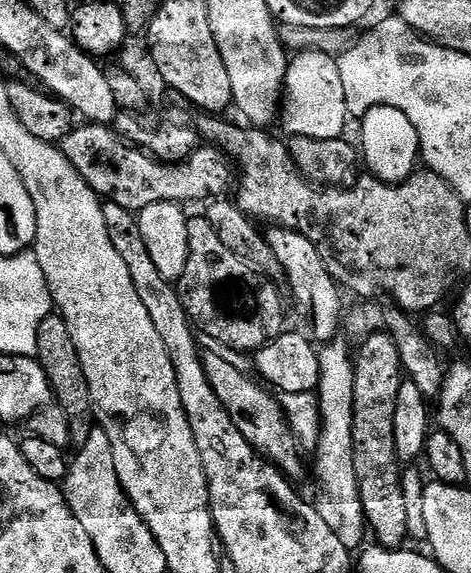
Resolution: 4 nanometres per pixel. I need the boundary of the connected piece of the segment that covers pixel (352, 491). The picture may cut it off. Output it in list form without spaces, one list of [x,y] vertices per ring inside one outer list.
[[[338,339],[322,346],[320,355],[320,383],[317,388],[321,415],[321,434],[315,452],[317,491],[313,504],[349,552],[358,552],[367,541],[368,521],[359,495],[358,475],[354,461],[354,371],[352,350]]]

